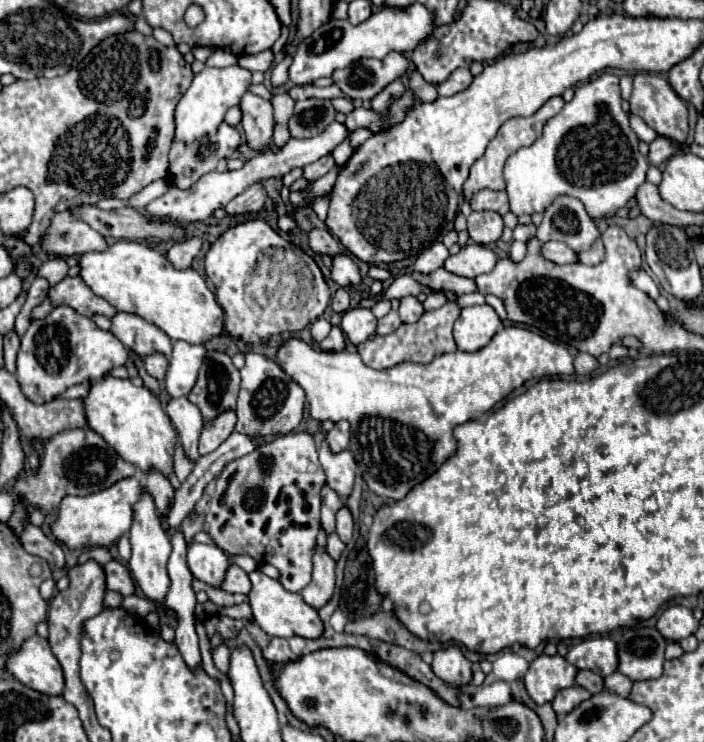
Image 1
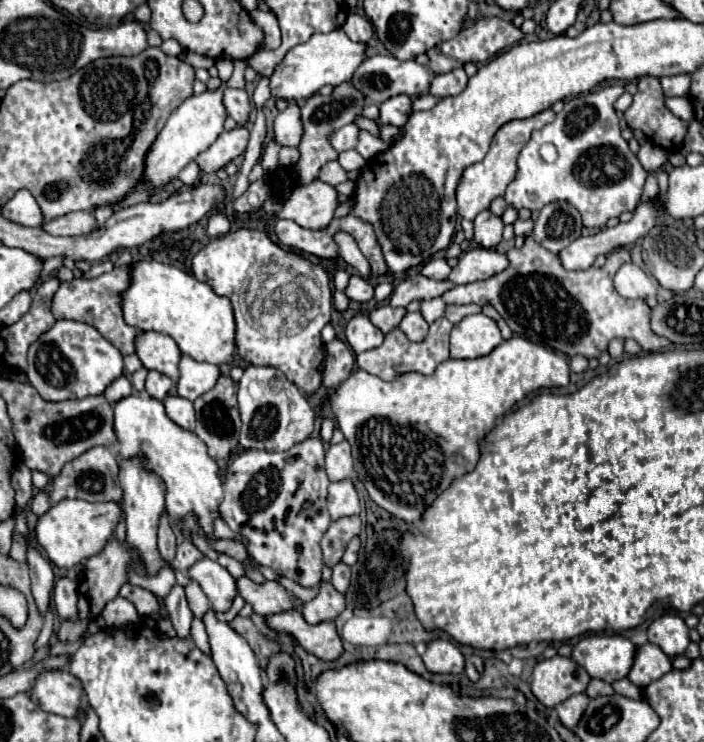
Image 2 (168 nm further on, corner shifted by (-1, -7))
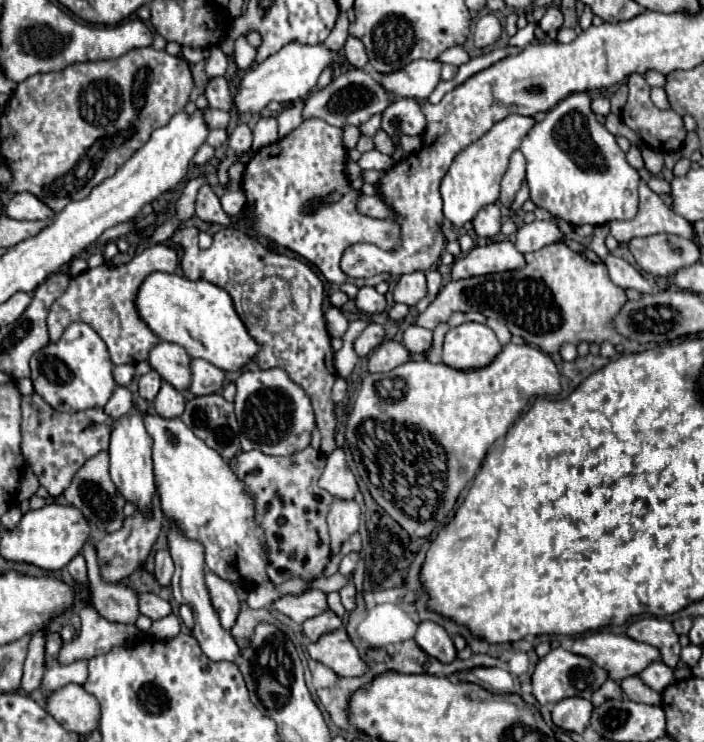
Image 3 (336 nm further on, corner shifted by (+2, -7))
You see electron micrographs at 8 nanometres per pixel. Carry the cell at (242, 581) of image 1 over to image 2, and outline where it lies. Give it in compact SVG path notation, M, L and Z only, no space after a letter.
M241 577L237 579L237 587L239 587L239 595L247 603L251 603L253 611L259 615L275 615L291 609L297 611L303 609L303 603L277 581L265 581L263 585L257 585L251 579Z

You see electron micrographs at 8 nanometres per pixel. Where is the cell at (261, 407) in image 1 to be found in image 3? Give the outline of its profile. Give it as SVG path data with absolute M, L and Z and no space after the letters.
M274 367L268 371L244 371L236 379L236 419L240 425L240 443L244 451L250 449L260 449L266 455L292 455L296 451L302 451L304 447L310 445L310 433L314 429L314 411L310 405L310 399L302 391L300 385L292 383L288 373Z

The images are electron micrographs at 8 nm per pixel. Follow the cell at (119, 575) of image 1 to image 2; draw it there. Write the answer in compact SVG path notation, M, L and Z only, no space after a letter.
M125 583L125 587L121 587L119 595L129 599L137 607L139 615L153 617L153 619L159 617L159 601L151 591L143 589L143 587L137 587L137 585L131 585L131 583Z

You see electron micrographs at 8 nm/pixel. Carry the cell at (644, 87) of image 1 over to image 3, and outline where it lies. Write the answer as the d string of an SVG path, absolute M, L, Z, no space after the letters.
M638 73L630 75L628 77L628 89L630 89L630 95L628 95L628 101L624 105L624 111L622 111L622 121L640 135L640 139L656 149L656 151L662 151L662 153L670 153L670 151L680 151L684 139L686 139L686 129L684 129L684 123L682 123L682 117L668 109L668 111L662 111L658 109L652 101L650 101L650 85L646 83L646 79Z

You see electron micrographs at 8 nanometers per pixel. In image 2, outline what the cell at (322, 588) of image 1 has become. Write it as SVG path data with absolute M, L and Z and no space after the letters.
M321 583L319 595L305 603L303 617L309 625L317 625L323 621L337 619L337 615L343 609L345 609L345 597L331 583Z

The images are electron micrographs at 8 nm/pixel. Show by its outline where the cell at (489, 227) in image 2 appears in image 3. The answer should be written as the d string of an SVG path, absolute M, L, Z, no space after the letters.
M486 205L486 207L482 207L476 213L476 217L472 219L472 225L474 225L476 235L478 237L486 237L486 239L498 235L500 233L500 225L502 225L500 217L502 215L500 215L498 205Z

